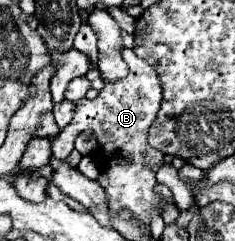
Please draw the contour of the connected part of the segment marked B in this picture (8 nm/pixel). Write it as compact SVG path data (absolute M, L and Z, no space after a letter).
M123 49L123 61L129 67L129 75L117 83L105 85L97 99L83 98L77 102L75 117L53 140L51 150L54 157L65 160L66 154L74 148L77 135L85 129L93 129L99 141L97 157L105 163L97 183L107 191L111 213L129 209L137 219L151 223L151 209L157 203L165 205L165 201L153 191L153 185L157 183L155 173L161 167L163 153L147 145L147 129L151 127L161 105L161 83L157 71L149 63L143 63L133 49Z

